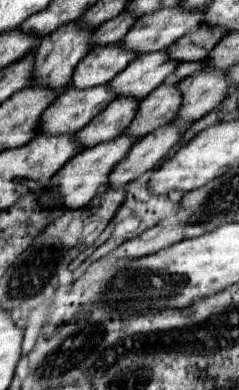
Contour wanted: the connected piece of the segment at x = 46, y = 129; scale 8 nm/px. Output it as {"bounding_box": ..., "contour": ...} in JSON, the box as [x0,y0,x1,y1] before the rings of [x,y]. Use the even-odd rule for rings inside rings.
{"bounding_box":[40,84,116,134],"contour":[[[108,84],[92,86],[86,90],[66,86],[62,94],[52,102],[52,106],[44,112],[44,118],[40,120],[40,130],[44,134],[80,132],[114,98],[116,94],[110,90]]]}

